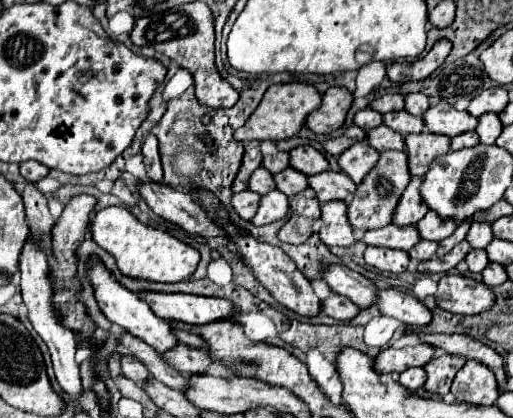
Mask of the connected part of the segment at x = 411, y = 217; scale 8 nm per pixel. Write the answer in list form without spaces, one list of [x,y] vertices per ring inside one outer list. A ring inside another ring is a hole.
[[[413,176],[409,186],[405,188],[399,204],[397,204],[397,210],[395,210],[395,216],[393,216],[393,224],[397,226],[407,226],[407,224],[417,224],[429,208],[425,208],[425,202],[421,200],[421,194],[419,194],[419,188],[421,188],[421,180],[423,176]]]

